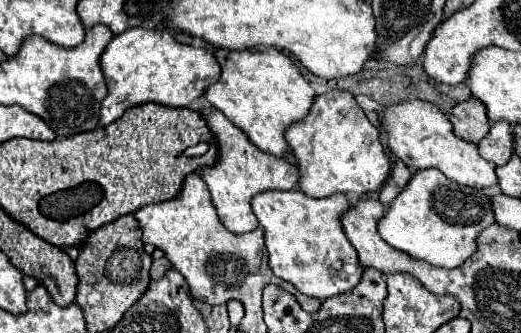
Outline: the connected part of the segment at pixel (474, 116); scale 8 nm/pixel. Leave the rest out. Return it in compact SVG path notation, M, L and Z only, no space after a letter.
M475 97L455 105L449 121L453 123L455 133L471 143L479 143L489 133L489 119L485 115L485 105Z

